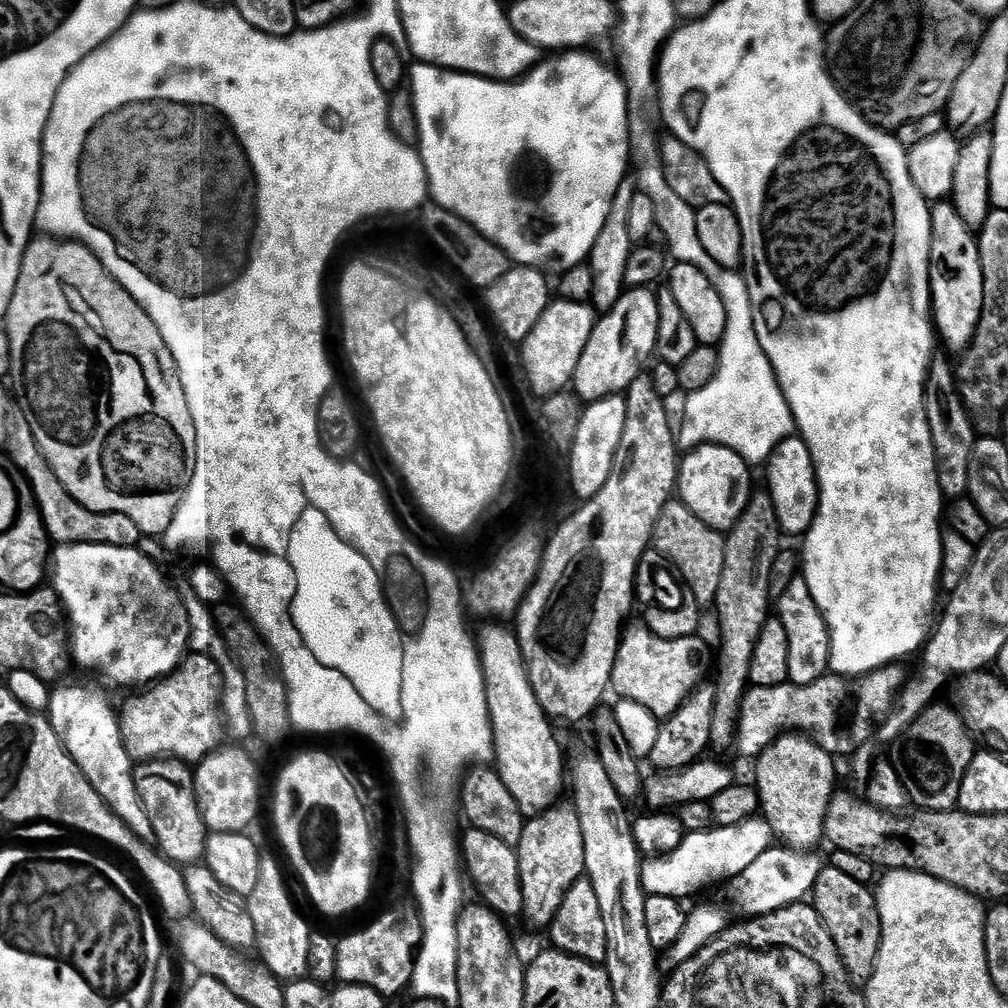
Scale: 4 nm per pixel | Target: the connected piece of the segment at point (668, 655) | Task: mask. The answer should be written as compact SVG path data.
M647 626L643 632L635 632L633 627L627 630L632 636L626 631L623 633L616 665L612 671L611 691L616 691L617 697L646 706L657 718L667 717L693 691L692 652L706 652L706 644L700 641L699 635L673 640L657 636L652 640L655 634Z

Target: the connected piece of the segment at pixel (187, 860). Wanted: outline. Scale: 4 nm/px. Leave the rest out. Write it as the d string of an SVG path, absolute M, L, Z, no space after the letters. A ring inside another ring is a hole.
M161 758L141 763L135 773L136 789L142 806L148 812L152 834L159 851L179 866L201 863L205 859L204 851L208 846L210 830L204 824L196 801L193 769L187 763Z

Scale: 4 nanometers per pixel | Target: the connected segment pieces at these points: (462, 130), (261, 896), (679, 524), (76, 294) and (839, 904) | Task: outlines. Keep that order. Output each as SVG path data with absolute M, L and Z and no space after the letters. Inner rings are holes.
M564 50L553 56L556 56L553 60L541 59L527 75L515 80L490 80L483 76L470 76L466 72L454 72L437 68L434 64L423 62L413 63L413 68L411 65L410 80L412 76L412 100L416 103L416 124L420 127L418 151L420 161L424 163L424 169L428 175L431 199L446 210L458 214L466 222L473 224L483 236L493 240L517 265L531 266L541 270L549 270L548 268L567 270L576 264L585 263L589 259L592 247L606 224L607 215L610 214L611 204L615 198L613 189L625 183L626 178L619 172L619 168L629 167L630 164L626 135L628 94L625 81L621 77L616 77L617 69L615 67L612 69L610 65L603 64L598 57L591 56L588 50ZM504 172L524 172L524 181L519 184L514 177L507 176ZM536 172L560 172L552 180L553 186L560 192L536 192L540 188L540 176ZM564 172L592 173L579 180L578 177L567 176ZM579 184L584 188L588 188L588 192L572 192Z
M265 855L261 859L258 886L254 886L252 895L247 897L247 902L250 918L254 918L259 947L261 949L264 947L263 967L281 982L307 977L310 934L313 929L304 921L303 914L296 909L274 857Z
M670 502L656 523L654 548L671 561L682 575L691 599L701 606L715 605L718 586L722 586L722 566L726 566L725 533L706 526L685 504Z
M40 234L28 241L28 249L24 251L18 282L10 298L8 313L2 318L2 328L10 338L11 391L15 395L16 392L20 395L18 406L30 422L30 430L34 430L34 438L50 470L58 474L58 482L62 482L62 486L75 500L82 502L82 506L95 512L126 514L126 518L131 518L134 526L138 526L138 530L145 537L163 537L170 522L174 522L174 514L180 505L181 494L188 489L188 483L192 481L196 465L196 431L194 418L190 414L190 402L186 402L186 390L182 390L182 378L178 374L174 354L170 354L150 314L146 314L144 307L108 272L106 266L87 244L75 238L57 238L52 234Z
M824 866L812 888L810 900L830 938L834 938L834 946L838 946L838 954L849 976L853 981L866 982L874 974L874 962L882 942L882 922L873 889L840 868Z

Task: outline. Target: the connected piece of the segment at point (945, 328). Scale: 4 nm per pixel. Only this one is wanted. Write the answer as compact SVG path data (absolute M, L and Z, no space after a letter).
M936 202L932 209L932 249L930 250L930 286L932 287L932 318L939 339L965 340L970 343L982 318L984 305L984 279L982 278L982 244L976 241L977 233L964 220L951 202Z

